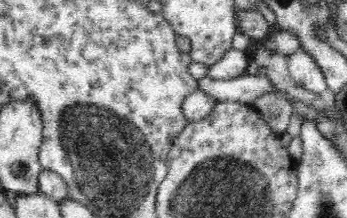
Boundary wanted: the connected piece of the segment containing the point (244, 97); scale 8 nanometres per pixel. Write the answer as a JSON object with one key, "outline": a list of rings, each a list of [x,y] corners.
{"outline":[[[246,72],[232,80],[202,78],[198,80],[197,85],[198,90],[206,92],[207,96],[216,99],[216,102],[236,101],[250,105],[257,97],[262,97],[267,93],[284,96],[264,74],[254,76]]]}

